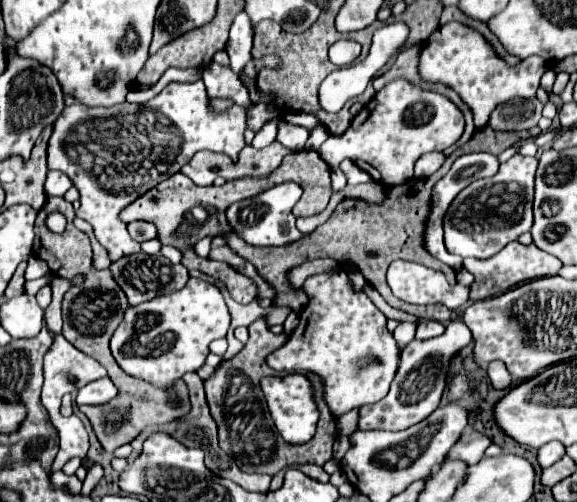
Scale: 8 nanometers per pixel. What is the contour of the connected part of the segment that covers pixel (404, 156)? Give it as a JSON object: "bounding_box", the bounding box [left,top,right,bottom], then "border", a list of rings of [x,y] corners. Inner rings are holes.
{"bounding_box":[318,79,464,185],"border":[[[394,79],[376,93],[340,137],[332,135],[318,153],[330,167],[338,167],[338,163],[348,157],[374,181],[394,185],[414,177],[414,163],[420,155],[448,149],[460,139],[462,131],[464,115],[448,97],[426,91],[406,79]],[[420,103],[426,107],[430,105],[432,109],[418,109]]]}

